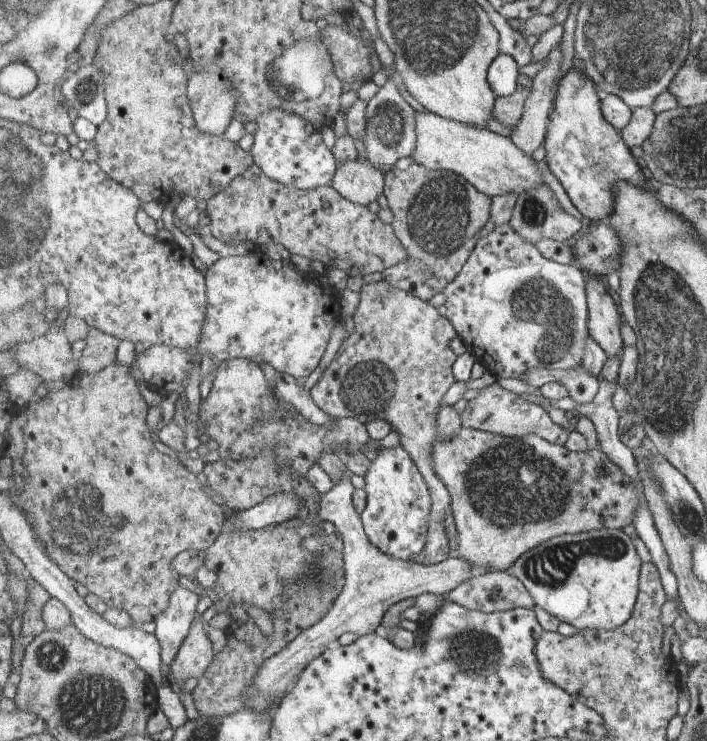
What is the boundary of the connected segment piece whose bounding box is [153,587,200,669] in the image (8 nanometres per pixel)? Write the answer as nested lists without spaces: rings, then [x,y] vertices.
[[[179,587],[173,593],[168,609],[153,620],[153,635],[159,639],[161,660],[166,669],[172,666],[179,648],[197,620],[199,597],[195,592]]]

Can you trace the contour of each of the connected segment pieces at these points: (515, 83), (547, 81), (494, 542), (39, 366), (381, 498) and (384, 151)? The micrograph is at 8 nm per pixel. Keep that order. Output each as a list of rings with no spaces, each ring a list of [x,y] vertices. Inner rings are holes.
[[[503,52],[493,61],[487,72],[487,82],[492,85],[498,97],[511,96],[518,89],[521,74],[519,67],[515,58]]]
[[[556,46],[550,51],[546,63],[534,77],[524,115],[512,131],[512,139],[528,155],[533,154],[545,142],[555,103],[553,86],[555,80],[559,78],[561,62],[563,62],[563,52]]]
[[[462,427],[456,435],[437,441],[432,448],[432,457],[437,476],[452,496],[451,511],[459,531],[458,549],[452,555],[467,559],[484,572],[507,571],[520,556],[561,535],[597,529],[626,530],[632,526],[642,502],[634,480],[601,448],[570,451],[539,435],[513,438]]]
[[[55,320],[51,334],[17,346],[17,360],[25,368],[33,368],[45,382],[61,378],[69,382],[81,370],[80,354],[73,352],[63,325],[61,320]]]
[[[401,444],[379,448],[364,479],[368,503],[360,515],[367,536],[381,552],[394,559],[416,562],[428,543],[433,502],[420,468]]]
[[[389,77],[379,92],[368,103],[368,123],[366,137],[359,143],[363,158],[375,166],[394,166],[405,156],[413,156],[417,148],[416,114],[413,106],[403,98],[399,86]]]

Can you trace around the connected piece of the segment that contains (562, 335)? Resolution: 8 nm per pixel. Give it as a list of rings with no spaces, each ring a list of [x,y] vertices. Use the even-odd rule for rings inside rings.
[[[504,224],[495,226],[492,232],[479,239],[477,246],[473,249],[472,255],[469,257],[468,263],[465,264],[463,270],[457,275],[457,278],[444,290],[443,293],[446,298],[444,305],[447,308],[446,316],[456,325],[458,336],[467,347],[467,350],[472,352],[477,360],[485,366],[485,369],[497,378],[521,379],[529,370],[549,366],[561,369],[577,368],[583,365],[585,349],[590,339],[587,279],[588,274],[580,263],[563,265],[556,260],[548,259],[546,256],[543,256],[540,248],[535,243],[525,240],[513,228],[513,225]]]

